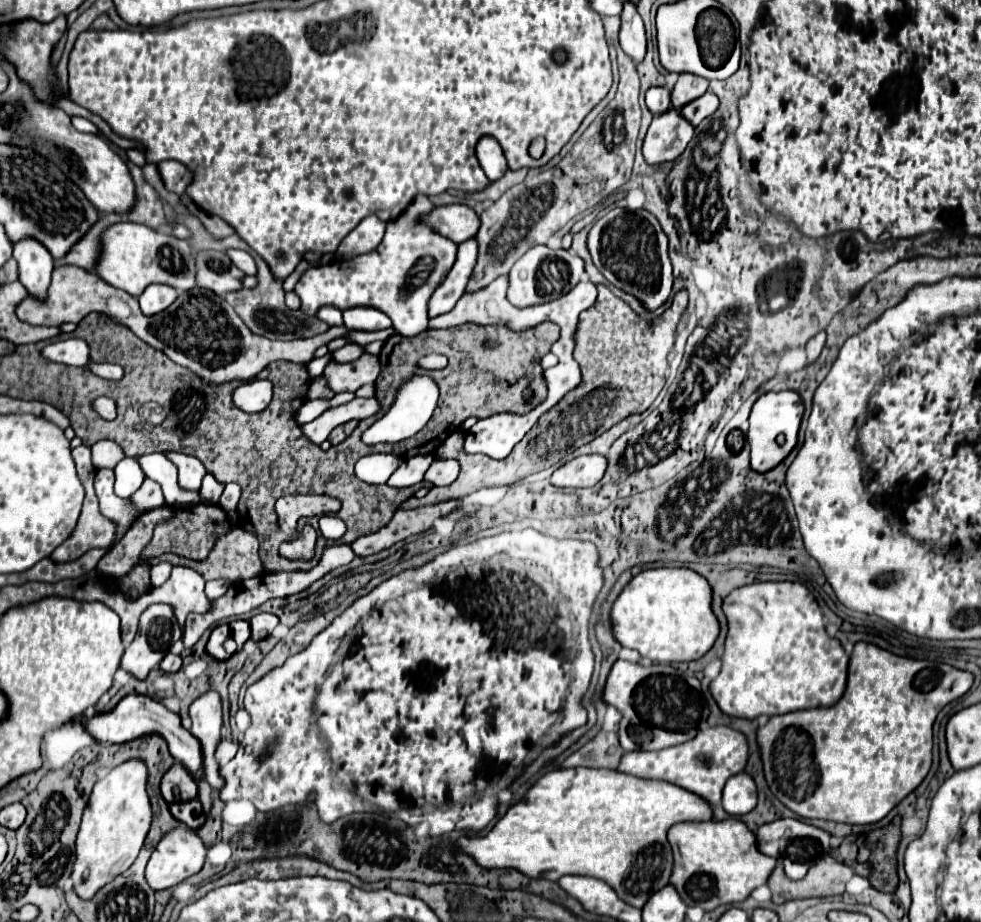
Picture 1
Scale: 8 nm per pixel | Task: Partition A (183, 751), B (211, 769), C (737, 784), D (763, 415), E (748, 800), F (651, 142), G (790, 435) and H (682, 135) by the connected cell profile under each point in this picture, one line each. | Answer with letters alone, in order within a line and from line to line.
A
B
C E
D G
F H

